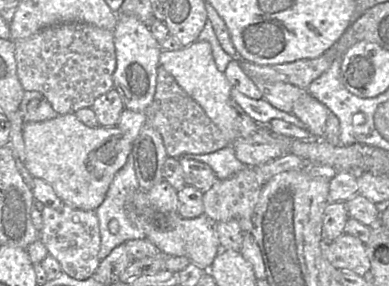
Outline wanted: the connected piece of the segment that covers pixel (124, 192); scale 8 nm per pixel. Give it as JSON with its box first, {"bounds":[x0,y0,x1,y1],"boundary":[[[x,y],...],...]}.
{"bounds":[95,152,145,260],"boundary":[[[132,152],[124,166],[116,173],[103,202],[95,209],[97,214],[101,246],[98,258],[103,260],[118,245],[145,237],[127,216],[125,203],[129,194],[139,190],[133,166]]]}

